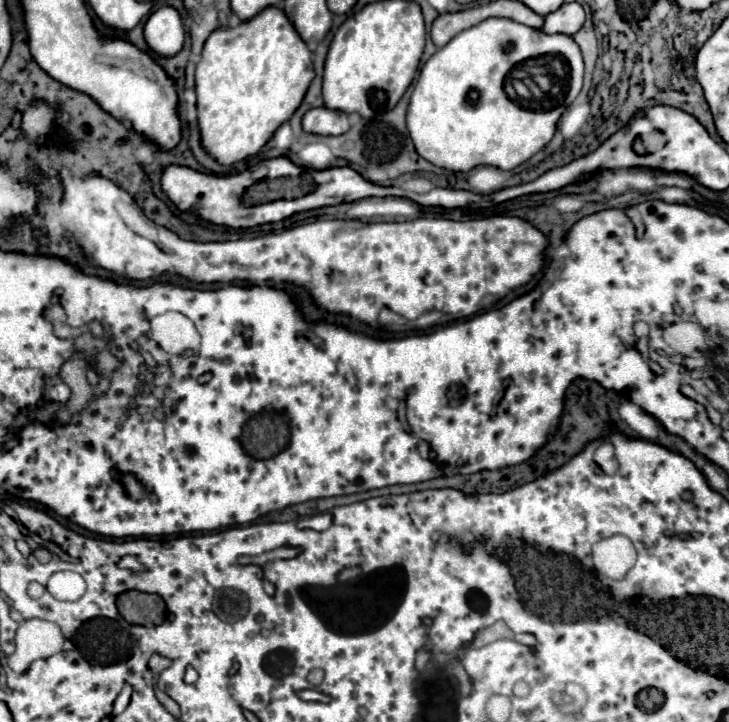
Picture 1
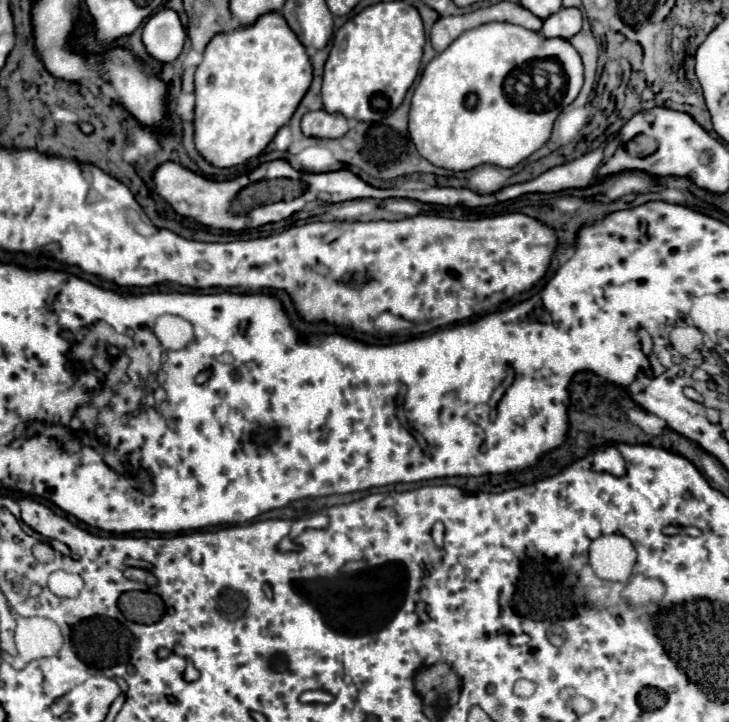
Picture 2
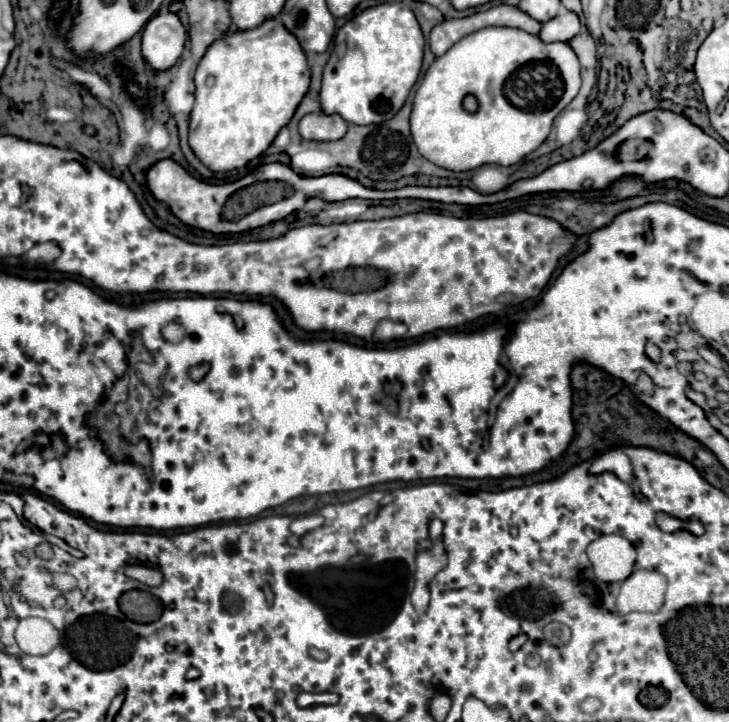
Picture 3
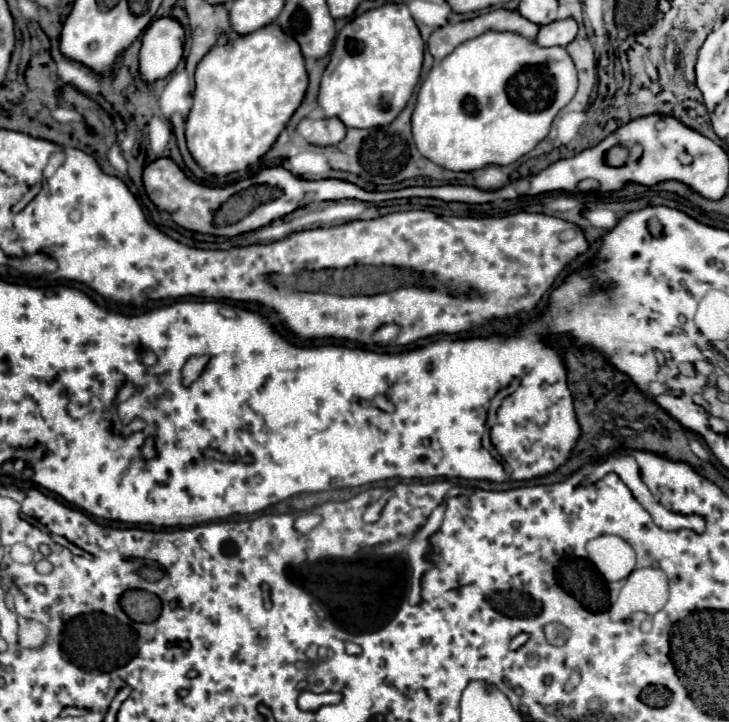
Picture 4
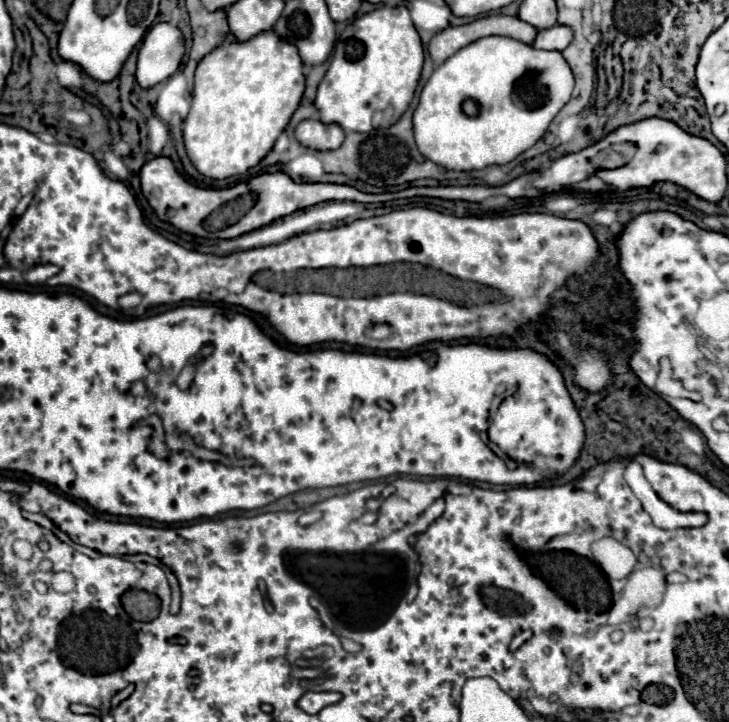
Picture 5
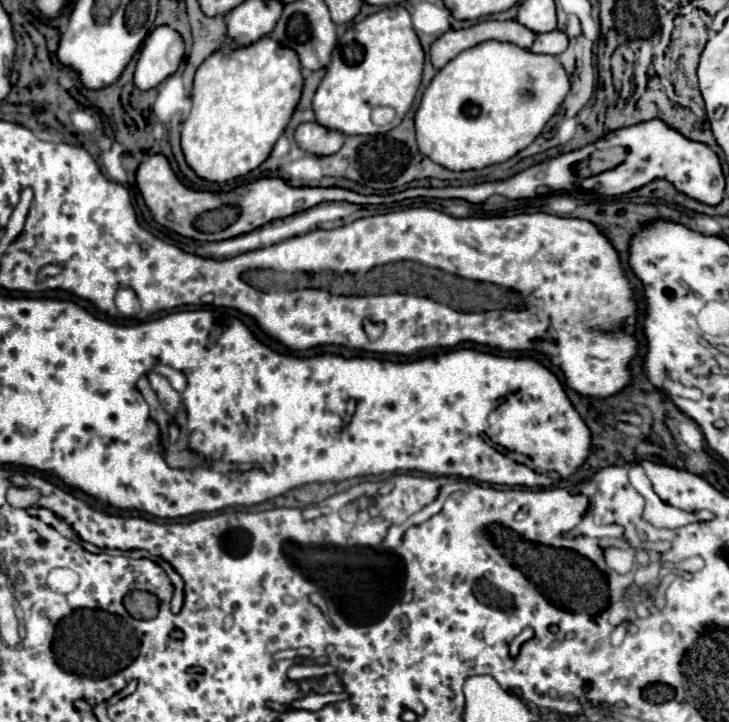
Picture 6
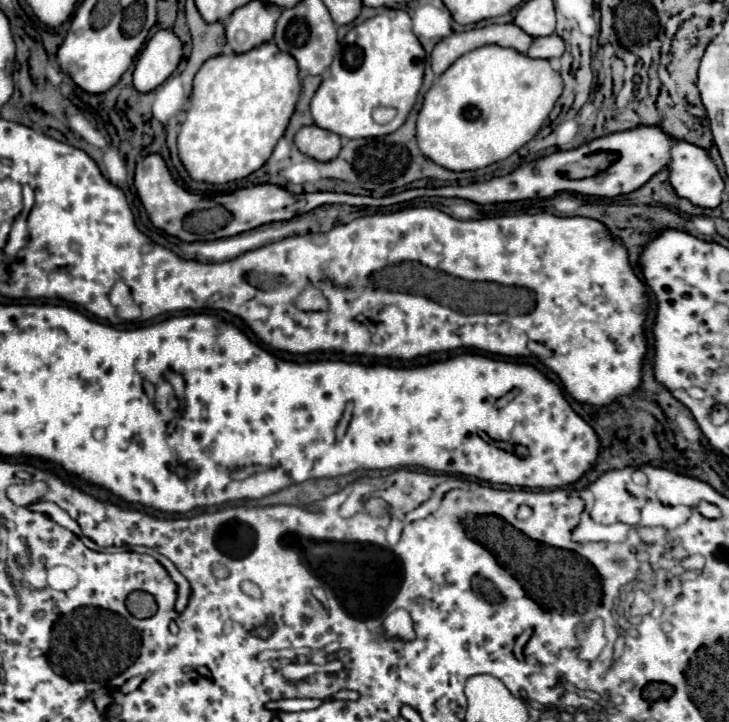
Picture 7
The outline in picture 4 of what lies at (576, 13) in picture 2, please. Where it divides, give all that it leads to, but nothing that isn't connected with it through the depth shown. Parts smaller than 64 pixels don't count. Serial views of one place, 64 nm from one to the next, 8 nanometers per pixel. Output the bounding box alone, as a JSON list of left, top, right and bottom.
[536,18,578,46]

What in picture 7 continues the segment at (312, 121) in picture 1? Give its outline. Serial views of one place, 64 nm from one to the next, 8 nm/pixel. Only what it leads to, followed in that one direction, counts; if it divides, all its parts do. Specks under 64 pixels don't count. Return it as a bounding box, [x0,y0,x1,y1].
[294,124,340,162]

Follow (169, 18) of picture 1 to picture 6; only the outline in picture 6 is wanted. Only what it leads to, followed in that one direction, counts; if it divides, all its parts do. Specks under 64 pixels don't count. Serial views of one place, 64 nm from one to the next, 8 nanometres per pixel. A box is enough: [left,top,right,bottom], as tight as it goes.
[134,26,184,90]

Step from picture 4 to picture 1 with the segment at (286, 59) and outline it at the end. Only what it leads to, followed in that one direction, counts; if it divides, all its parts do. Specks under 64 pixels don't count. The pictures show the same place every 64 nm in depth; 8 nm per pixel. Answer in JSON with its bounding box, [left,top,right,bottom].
[196,6,314,164]

